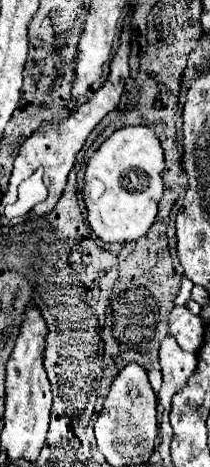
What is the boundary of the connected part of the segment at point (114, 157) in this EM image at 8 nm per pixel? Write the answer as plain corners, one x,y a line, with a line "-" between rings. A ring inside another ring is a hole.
124,127
112,133
98,151
90,157
86,165
86,177
84,177
84,189
82,197
88,211
88,225
94,231
94,235
104,243
130,243
140,239
150,225
154,223
158,201
162,199
162,173
164,169
164,151
160,141
156,139
154,131
148,127

